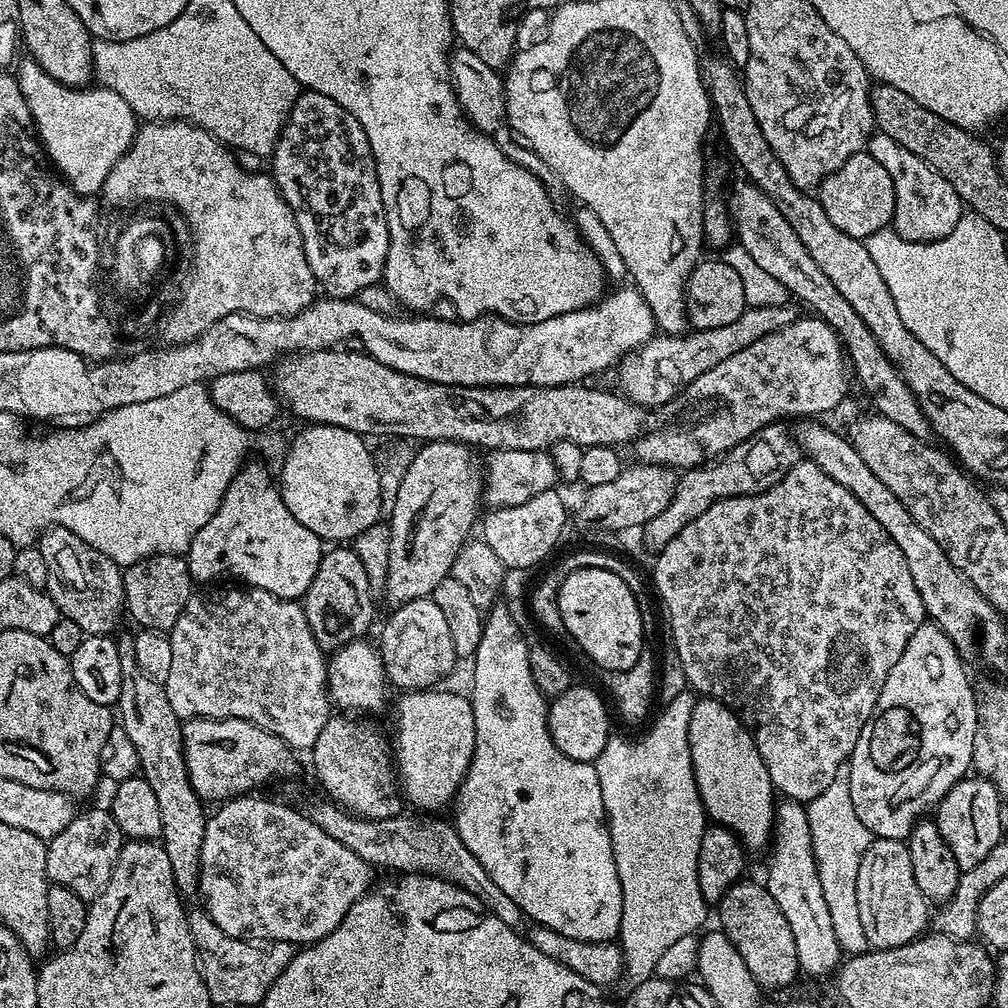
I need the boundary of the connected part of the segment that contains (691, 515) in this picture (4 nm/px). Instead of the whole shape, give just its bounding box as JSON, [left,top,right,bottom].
[642,423,802,554]

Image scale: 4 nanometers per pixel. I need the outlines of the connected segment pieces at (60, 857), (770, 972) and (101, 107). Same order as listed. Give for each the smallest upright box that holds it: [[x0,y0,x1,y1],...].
[[46,807,125,902],[718,879,801,989],[14,58,136,197]]

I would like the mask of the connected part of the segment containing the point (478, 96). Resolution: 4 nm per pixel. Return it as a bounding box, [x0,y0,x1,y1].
[448,46,545,174]

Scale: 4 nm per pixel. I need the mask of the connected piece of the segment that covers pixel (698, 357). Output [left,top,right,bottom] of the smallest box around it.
[618,302,798,410]

